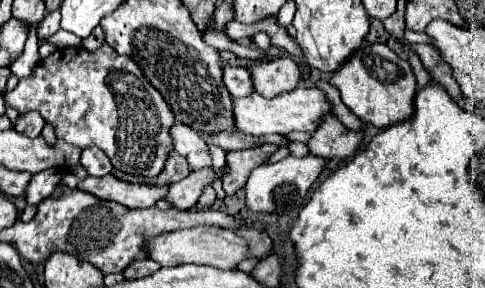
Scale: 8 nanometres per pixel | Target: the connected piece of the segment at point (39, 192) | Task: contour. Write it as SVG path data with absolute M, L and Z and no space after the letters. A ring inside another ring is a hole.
M48 169L46 173L36 173L30 179L28 191L26 191L26 203L28 205L38 205L40 201L44 201L48 195L52 195L54 185L56 185L56 171Z

